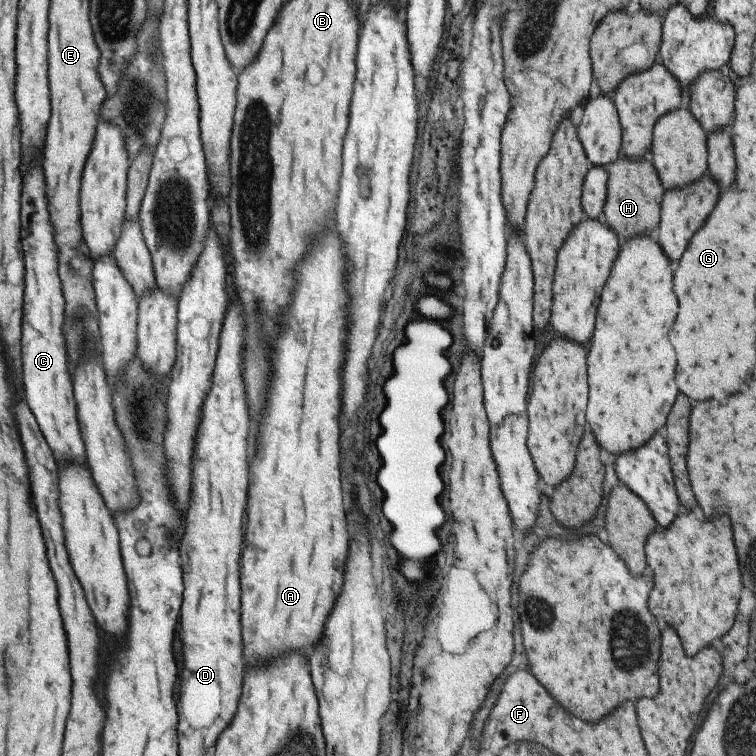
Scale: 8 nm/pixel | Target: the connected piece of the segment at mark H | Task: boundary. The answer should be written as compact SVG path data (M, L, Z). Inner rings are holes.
M620 154L605 171L608 177L601 222L615 233L619 246L623 246L623 242L629 240L629 236L649 234L657 226L662 194L665 190L659 182L653 165L646 158L641 161L630 161Z

